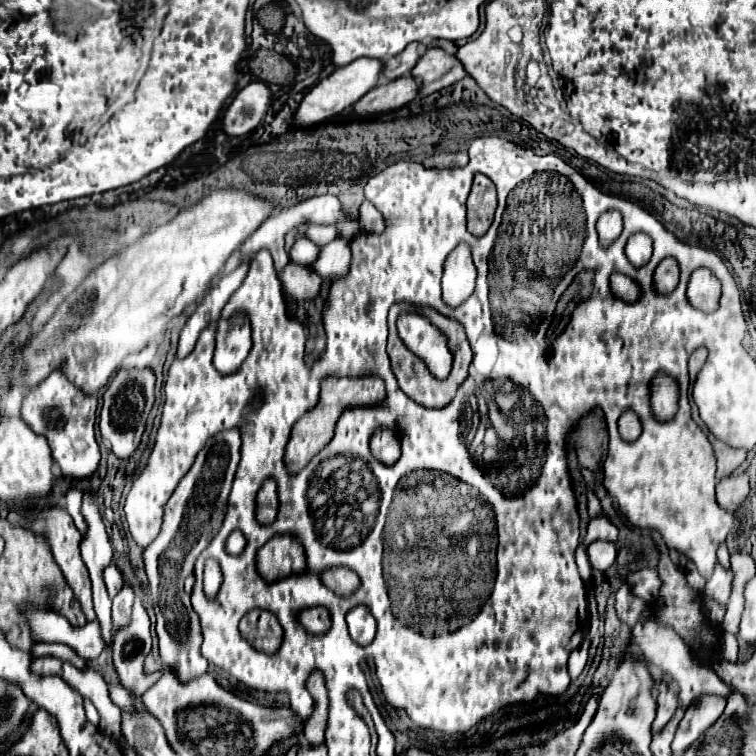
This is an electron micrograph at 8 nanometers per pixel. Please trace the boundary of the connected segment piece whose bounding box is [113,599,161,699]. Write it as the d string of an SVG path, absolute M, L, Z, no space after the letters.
M135 599L133 605L133 619L131 625L115 635L113 641L115 649L115 671L119 683L131 693L131 697L141 697L161 675L159 673L145 673L143 661L151 649L151 633L149 633L149 615L143 609L141 601Z

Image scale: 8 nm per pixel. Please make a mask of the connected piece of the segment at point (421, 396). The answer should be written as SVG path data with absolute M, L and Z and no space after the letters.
M417 307L417 313L423 315L431 325L441 329L441 333L447 337L447 345L453 353L453 371L451 371L451 377L447 379L447 383L445 381L441 383L439 399L427 399L425 391L407 391L407 395L423 407L445 407L453 399L453 393L457 391L461 381L467 377L467 367L473 359L473 351L469 347L465 329L459 321L449 319L431 307Z

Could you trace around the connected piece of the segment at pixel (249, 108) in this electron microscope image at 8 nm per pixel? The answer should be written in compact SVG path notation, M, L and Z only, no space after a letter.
M263 83L243 87L223 115L223 131L229 137L239 137L253 131L265 117L269 107L269 89Z

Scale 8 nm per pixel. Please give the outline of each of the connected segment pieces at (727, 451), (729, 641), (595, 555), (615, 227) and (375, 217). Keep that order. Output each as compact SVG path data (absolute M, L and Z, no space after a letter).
M707 433L713 449L715 449L715 457L717 457L717 479L721 481L723 477L731 475L747 457L745 449L733 449L729 445L725 445L723 441L719 441L717 437L713 437L713 433Z
M722 632L721 654L725 660L735 663L738 660L739 645L734 634Z
M596 540L587 547L589 563L597 571L605 571L615 563L615 543L611 541Z
M607 211L597 221L597 231L603 245L611 243L621 233L621 229L623 229L623 219L621 219L621 213L617 211Z
M365 201L361 205L361 209L359 209L359 221L361 221L363 231L367 231L367 233L383 233L383 229L385 229L383 215L369 201Z

